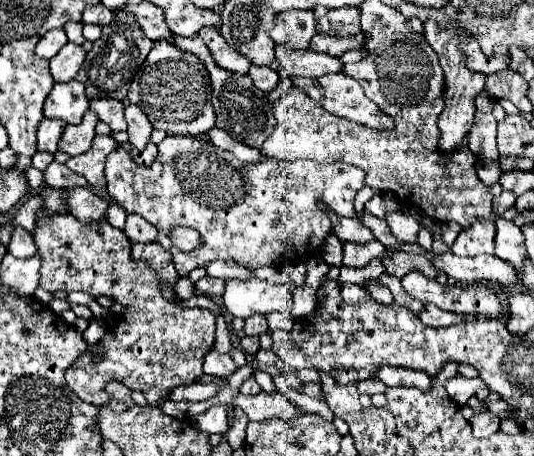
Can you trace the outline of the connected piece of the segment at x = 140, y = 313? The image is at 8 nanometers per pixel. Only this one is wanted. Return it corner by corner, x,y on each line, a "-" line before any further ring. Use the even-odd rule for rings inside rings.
57,214
53,218
41,218
35,226
35,242
41,257
40,283
39,286
50,293
56,291
71,292
71,290
83,290
87,294
97,298
100,296
113,296
115,302
125,304
127,310
119,318
113,321
113,330
101,340
105,346
105,360
101,362
89,362
89,358
81,358
81,362
75,362
67,372
65,380
67,384
75,390
75,394
93,406
105,404
109,398
103,392
103,386
109,380
119,380
131,390
141,390
147,398
147,402
165,402
167,392
175,386
181,384
193,384
195,378
203,372
203,354
213,346
215,340
215,316
207,308
195,308
195,310
181,310
177,302
169,302
161,296
161,286
157,278
153,278
153,270
147,266
135,266
131,260
131,242
127,240
125,232
119,228
113,228
109,222
89,222
83,224
73,214
-
69,254
77,254
69,262
-
197,310
199,310
199,336
187,336
189,334
189,322
197,320
-
139,350
145,352
161,352
161,350
171,350
171,356
167,360
123,360
123,356
137,354

